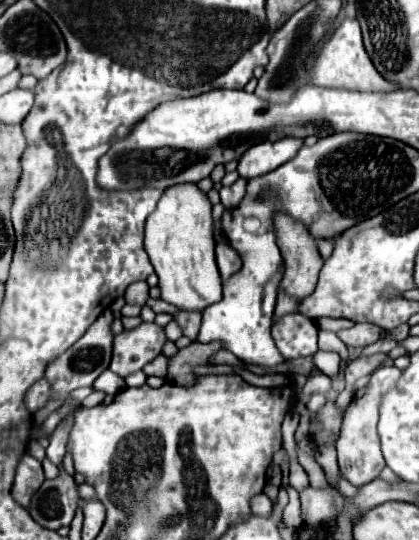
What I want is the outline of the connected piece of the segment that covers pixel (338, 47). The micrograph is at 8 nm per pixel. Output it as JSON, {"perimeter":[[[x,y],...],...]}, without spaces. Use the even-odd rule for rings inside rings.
{"perimeter":[[[344,19],[342,25],[334,31],[332,39],[324,41],[318,47],[310,77],[312,77],[312,83],[318,87],[346,87],[350,91],[354,91],[354,89],[356,91],[394,91],[400,87],[398,83],[382,79],[382,75],[372,65],[368,53],[364,51],[362,33],[360,33],[360,25],[356,19],[352,19],[352,21]]]}

